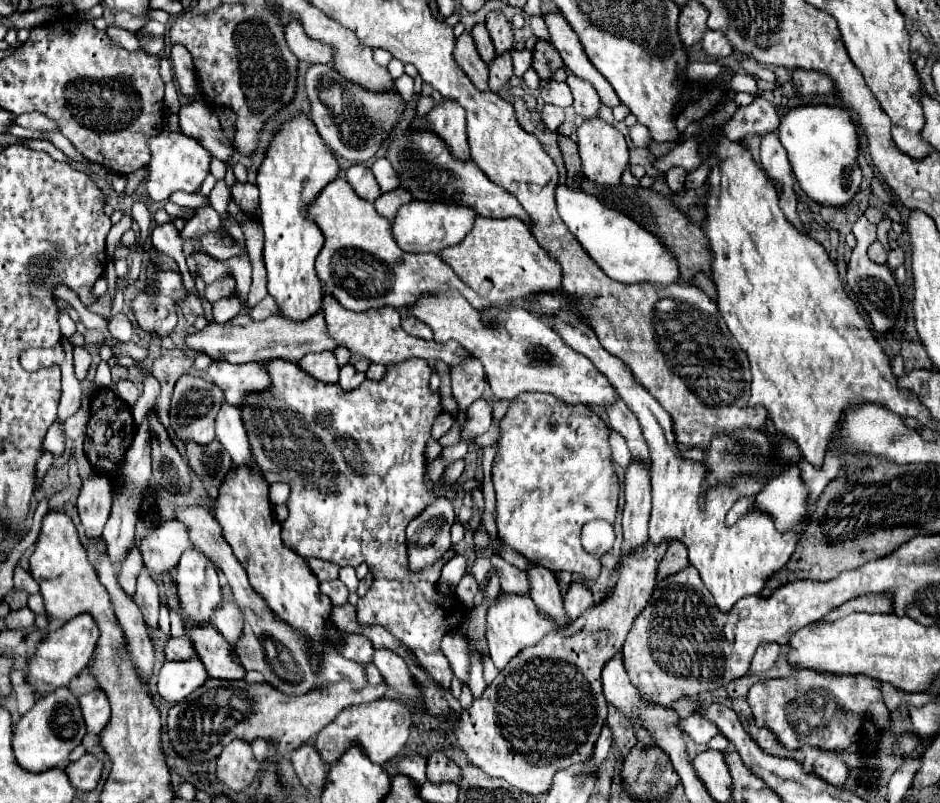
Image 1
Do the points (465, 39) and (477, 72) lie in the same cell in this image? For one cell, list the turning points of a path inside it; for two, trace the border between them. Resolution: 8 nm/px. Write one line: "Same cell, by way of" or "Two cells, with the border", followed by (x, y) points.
Same cell, by way of (467, 66)

